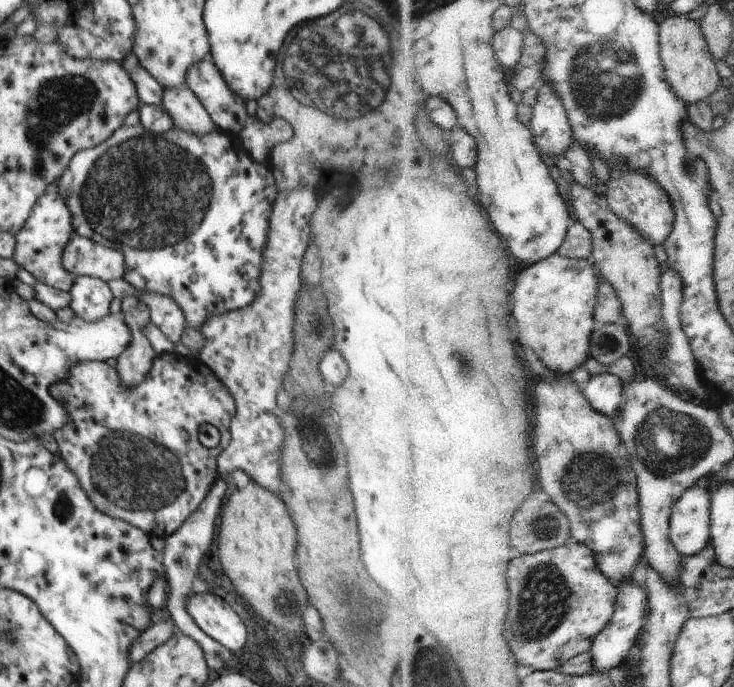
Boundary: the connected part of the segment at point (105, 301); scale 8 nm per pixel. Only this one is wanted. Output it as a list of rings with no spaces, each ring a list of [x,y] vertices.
[[[78,276],[70,288],[69,307],[86,322],[95,322],[110,313],[113,300],[109,284],[90,276]]]

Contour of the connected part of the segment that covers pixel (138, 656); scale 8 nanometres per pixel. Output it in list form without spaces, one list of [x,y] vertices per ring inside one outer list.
[[[162,611],[158,618],[155,618],[152,624],[142,631],[142,634],[130,644],[130,663],[134,665],[146,658],[152,650],[161,646],[172,636],[176,628],[172,616]]]

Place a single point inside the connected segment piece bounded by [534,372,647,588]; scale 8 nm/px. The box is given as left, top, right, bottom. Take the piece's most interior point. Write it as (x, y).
(586, 468)

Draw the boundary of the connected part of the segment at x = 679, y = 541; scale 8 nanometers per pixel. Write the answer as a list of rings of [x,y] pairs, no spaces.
[[[697,484],[682,496],[674,506],[671,538],[678,551],[685,556],[695,556],[704,552],[712,539],[712,488],[701,488]]]

